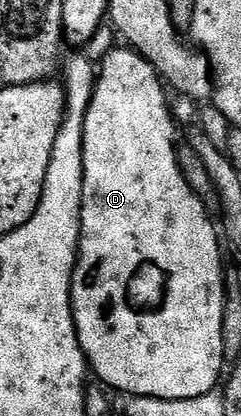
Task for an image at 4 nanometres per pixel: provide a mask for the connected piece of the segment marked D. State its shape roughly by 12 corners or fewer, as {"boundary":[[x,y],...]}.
{"boundary":[[129,46],[84,118],[70,283],[115,393],[209,396],[220,232]]}

